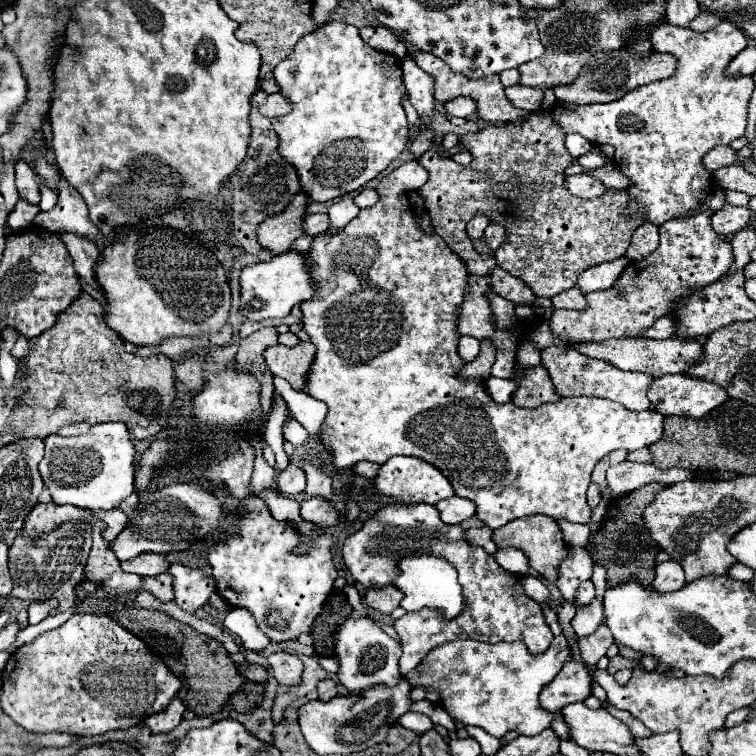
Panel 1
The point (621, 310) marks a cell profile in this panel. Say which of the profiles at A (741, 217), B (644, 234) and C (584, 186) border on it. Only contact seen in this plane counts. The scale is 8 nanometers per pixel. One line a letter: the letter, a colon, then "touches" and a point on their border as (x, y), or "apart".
A: touches (711, 224)
B: touches (653, 249)
C: apart

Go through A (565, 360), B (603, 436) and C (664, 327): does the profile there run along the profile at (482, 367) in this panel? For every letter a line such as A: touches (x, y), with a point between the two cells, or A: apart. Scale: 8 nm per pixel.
A: apart
B: touches (467, 378)
C: apart

